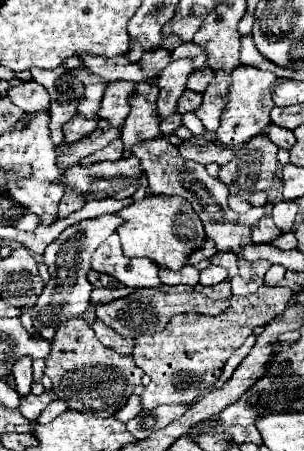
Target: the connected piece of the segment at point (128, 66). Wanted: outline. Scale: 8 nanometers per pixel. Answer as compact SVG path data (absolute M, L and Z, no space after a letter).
M80 54L84 66L98 74L100 78L104 78L104 82L110 80L132 80L132 82L150 82L154 84L158 78L150 78L144 74L142 64L140 62L130 62L126 56L116 56L116 58L102 58L102 56L88 56L88 54Z

